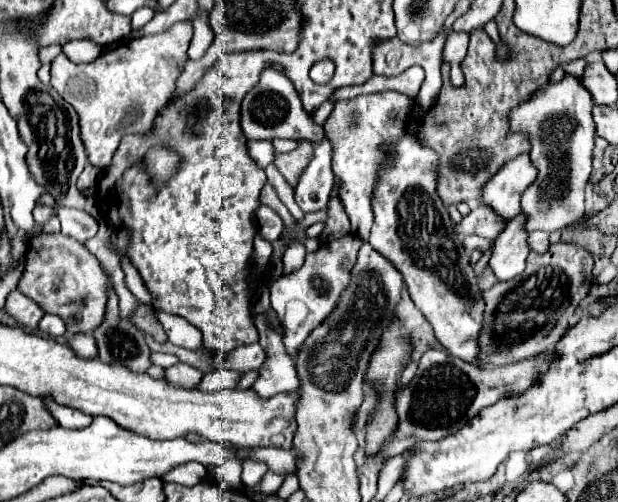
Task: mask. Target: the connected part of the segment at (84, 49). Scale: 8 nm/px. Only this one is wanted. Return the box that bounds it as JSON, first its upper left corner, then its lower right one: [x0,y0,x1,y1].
[62,38,104,64]

